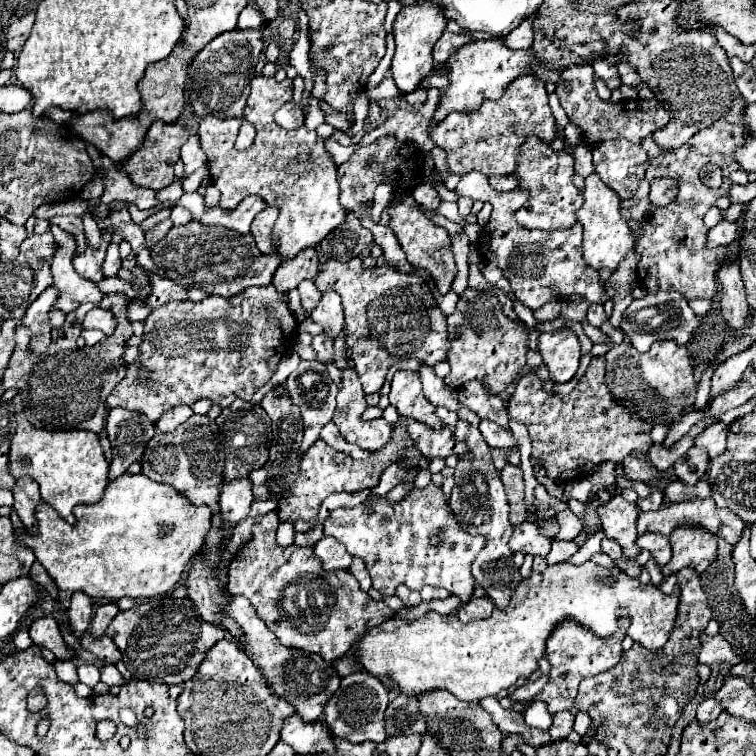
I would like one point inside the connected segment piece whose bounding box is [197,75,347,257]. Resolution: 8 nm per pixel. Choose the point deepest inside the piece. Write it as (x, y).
(290, 168)

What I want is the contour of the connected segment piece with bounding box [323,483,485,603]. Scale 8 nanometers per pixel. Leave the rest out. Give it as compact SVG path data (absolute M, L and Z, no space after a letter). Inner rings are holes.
M429 483L425 489L411 489L409 495L397 503L389 503L387 495L377 497L375 509L369 511L365 503L353 507L353 509L335 509L329 513L329 517L323 523L323 535L325 537L335 537L339 543L347 547L347 551L353 557L361 557L369 569L369 575L373 579L373 589L377 589L381 595L395 595L395 589L399 585L407 585L409 589L421 591L425 585L435 585L435 587L445 587L451 595L459 597L461 603L469 603L475 587L475 579L471 575L471 563L477 557L477 553L485 547L485 537L481 535L469 535L465 533L459 525L457 519L453 517L449 503L445 499L445 493L441 487ZM431 537L439 539L437 545L431 543Z

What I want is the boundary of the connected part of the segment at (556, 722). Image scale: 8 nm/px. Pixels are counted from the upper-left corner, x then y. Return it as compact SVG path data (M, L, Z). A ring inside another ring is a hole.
M563 711L563 713L553 715L553 725L549 727L551 739L565 739L573 729L573 719L575 717L571 715L571 711Z

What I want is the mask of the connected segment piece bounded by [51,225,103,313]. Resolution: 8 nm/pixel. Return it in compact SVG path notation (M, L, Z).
M53 225L53 237L55 237L55 259L51 263L51 273L55 277L55 287L59 289L57 303L53 303L53 309L59 309L63 313L71 313L81 303L99 303L103 299L103 293L95 287L93 281L87 281L79 277L79 273L73 269L73 247L75 239L73 235L65 233L57 225Z

